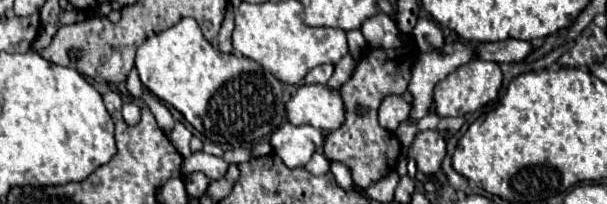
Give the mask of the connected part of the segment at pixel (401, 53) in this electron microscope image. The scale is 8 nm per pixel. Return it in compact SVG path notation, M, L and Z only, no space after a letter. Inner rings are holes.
M410 35L402 37L402 45L398 49L376 49L368 45L360 53L350 81L346 81L340 89L346 107L346 123L326 135L324 155L330 161L344 163L350 169L356 187L370 187L396 169L396 161L400 157L400 141L392 131L380 127L378 107L386 95L406 93L416 59L418 47Z

